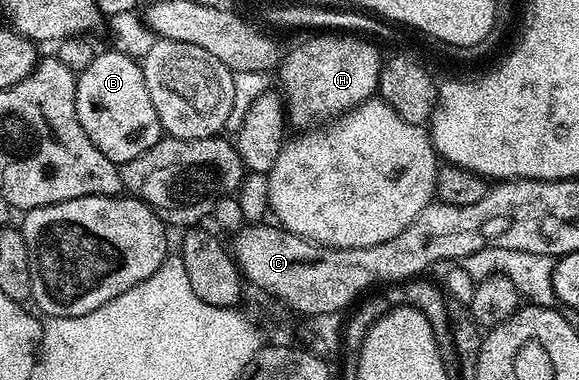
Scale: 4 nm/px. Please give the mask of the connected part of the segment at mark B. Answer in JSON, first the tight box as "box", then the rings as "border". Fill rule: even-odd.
{"box":[76,50,162,166],"border":[[[115,50],[101,51],[94,62],[77,75],[76,117],[78,122],[82,122],[82,130],[86,130],[90,142],[94,142],[94,146],[98,146],[98,150],[118,166],[130,162],[130,158],[138,158],[138,154],[150,150],[150,146],[162,138],[160,119],[154,110],[154,102],[150,102],[150,90],[146,90],[143,67],[127,54]]]}

